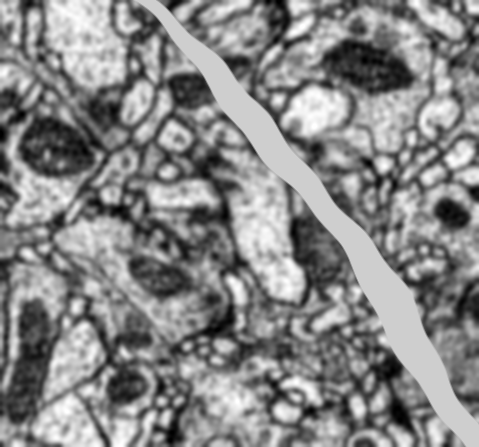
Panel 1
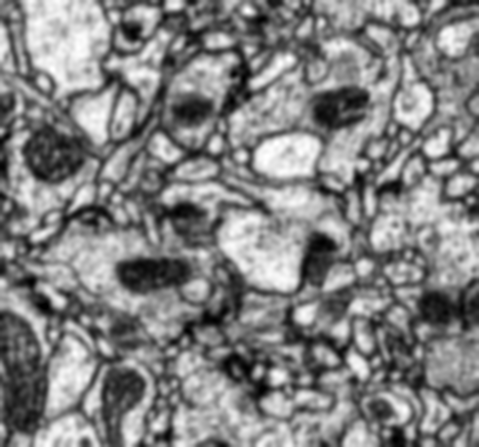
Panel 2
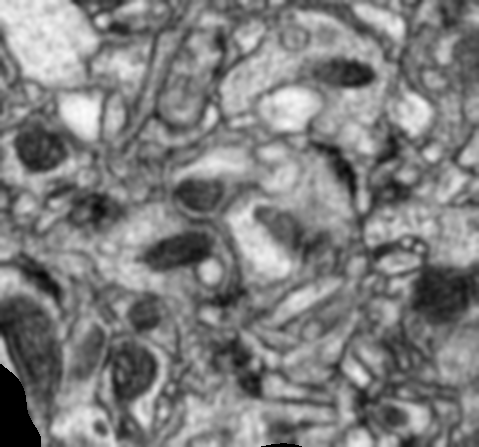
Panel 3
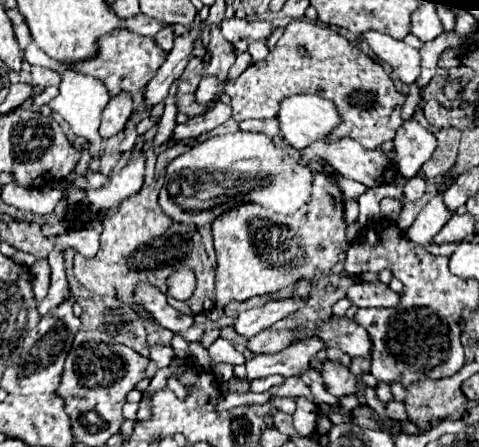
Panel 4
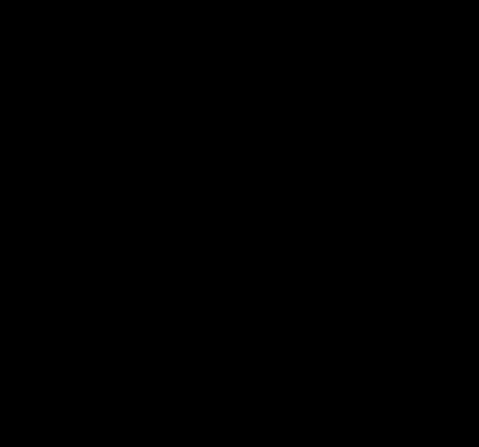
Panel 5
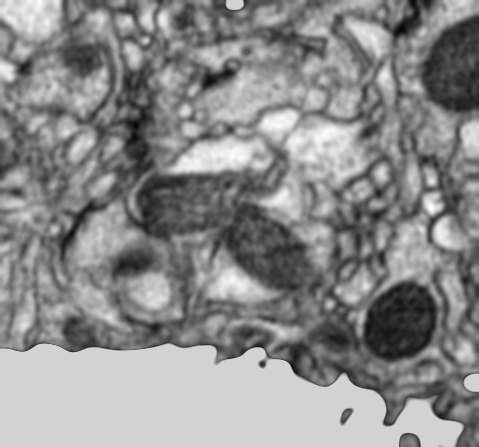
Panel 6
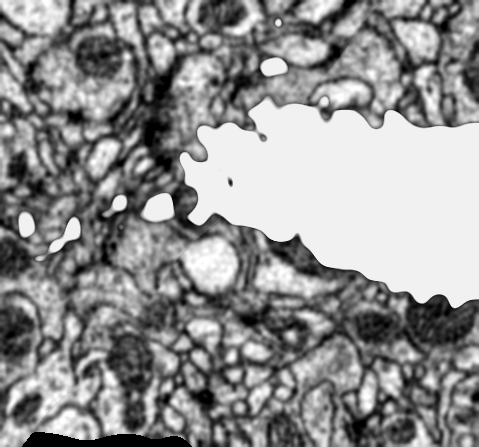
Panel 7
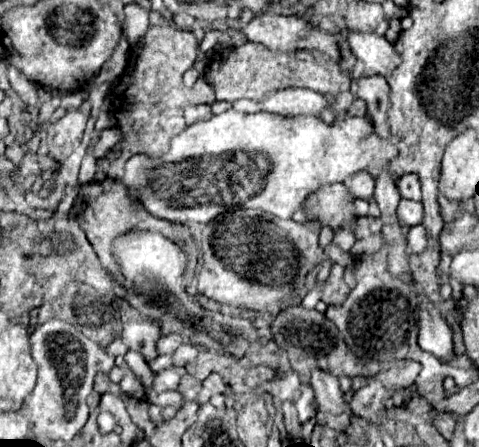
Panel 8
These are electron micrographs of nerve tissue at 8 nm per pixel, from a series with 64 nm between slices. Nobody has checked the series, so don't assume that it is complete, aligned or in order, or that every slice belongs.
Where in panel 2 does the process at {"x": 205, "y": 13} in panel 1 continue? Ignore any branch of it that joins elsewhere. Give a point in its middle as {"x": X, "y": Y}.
{"x": 220, "y": 40}

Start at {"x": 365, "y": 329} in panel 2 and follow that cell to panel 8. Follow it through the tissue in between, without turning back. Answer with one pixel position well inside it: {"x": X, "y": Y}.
{"x": 331, "y": 399}

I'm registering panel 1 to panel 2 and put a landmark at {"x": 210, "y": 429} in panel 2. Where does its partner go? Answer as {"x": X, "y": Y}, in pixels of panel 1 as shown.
{"x": 218, "y": 432}

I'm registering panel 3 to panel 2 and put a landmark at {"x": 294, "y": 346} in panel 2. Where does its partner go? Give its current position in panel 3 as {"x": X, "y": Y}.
{"x": 289, "y": 330}

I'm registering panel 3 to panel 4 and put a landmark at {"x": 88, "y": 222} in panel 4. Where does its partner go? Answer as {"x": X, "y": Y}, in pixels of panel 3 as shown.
{"x": 107, "y": 225}

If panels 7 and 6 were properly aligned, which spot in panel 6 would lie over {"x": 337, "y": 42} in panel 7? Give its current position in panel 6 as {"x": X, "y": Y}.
{"x": 305, "y": 43}

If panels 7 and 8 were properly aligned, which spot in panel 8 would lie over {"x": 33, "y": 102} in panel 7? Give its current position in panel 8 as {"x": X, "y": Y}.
{"x": 4, "y": 68}

